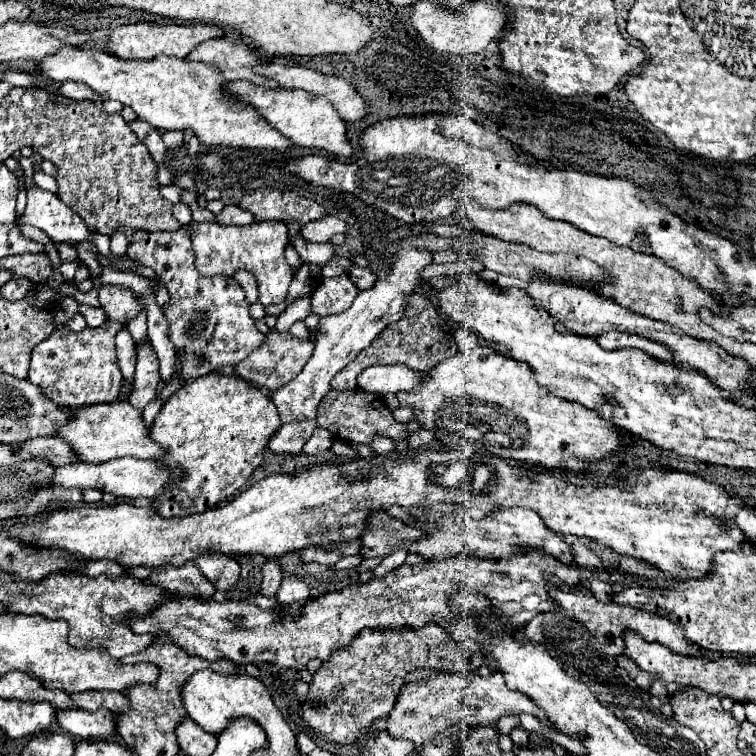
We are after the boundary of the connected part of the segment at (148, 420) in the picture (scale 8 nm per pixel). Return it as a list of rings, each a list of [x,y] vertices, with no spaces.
[[[154,399],[144,408],[143,419],[148,426],[152,425],[152,422],[154,421],[155,417],[157,416],[163,405],[163,401],[159,399]]]

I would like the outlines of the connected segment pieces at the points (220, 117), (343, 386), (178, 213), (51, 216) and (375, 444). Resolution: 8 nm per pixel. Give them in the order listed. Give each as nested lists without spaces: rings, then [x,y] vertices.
[[[64,46],[60,52],[52,56],[44,56],[44,60],[38,62],[38,72],[44,78],[50,78],[52,82],[66,84],[66,82],[82,82],[88,88],[92,88],[98,96],[100,102],[108,100],[118,100],[124,106],[130,106],[138,120],[150,122],[152,126],[160,130],[176,130],[176,128],[192,128],[200,142],[206,146],[230,146],[230,148],[242,148],[242,150],[288,150],[292,144],[278,134],[272,126],[268,126],[262,118],[256,116],[256,112],[250,106],[242,106],[238,102],[226,100],[224,94],[224,80],[220,72],[204,62],[188,62],[188,60],[178,60],[178,58],[166,58],[166,56],[156,56],[156,60],[122,60],[114,54],[108,52],[98,52],[92,48],[72,48]]]
[[[412,294],[412,296],[408,296],[408,308],[404,310],[404,316],[396,324],[388,324],[388,328],[384,328],[384,332],[380,332],[380,336],[376,336],[372,340],[372,344],[368,348],[364,348],[352,364],[342,368],[332,378],[330,390],[356,390],[356,376],[364,368],[374,366],[374,364],[382,364],[382,366],[406,364],[412,370],[426,372],[428,368],[434,368],[438,362],[442,362],[444,358],[450,358],[456,352],[458,352],[458,346],[456,346],[452,328],[440,316],[436,306],[420,294]]]
[[[178,202],[174,204],[174,218],[180,222],[180,224],[190,224],[192,222],[192,212],[190,212],[190,206],[184,204],[184,202]]]
[[[30,188],[28,190],[28,204],[26,204],[26,210],[22,216],[16,218],[16,226],[22,228],[24,224],[32,224],[32,226],[38,226],[40,230],[44,230],[52,242],[90,242],[94,246],[98,246],[98,250],[108,256],[108,259],[112,259],[113,255],[110,251],[110,238],[106,234],[100,234],[100,232],[90,232],[84,224],[84,220],[72,210],[68,208],[56,194],[52,192],[46,192],[42,188]]]
[[[376,434],[374,440],[370,442],[370,446],[372,446],[372,450],[378,452],[378,454],[390,454],[390,452],[394,452],[394,442],[392,442],[390,438],[382,436],[382,434]]]

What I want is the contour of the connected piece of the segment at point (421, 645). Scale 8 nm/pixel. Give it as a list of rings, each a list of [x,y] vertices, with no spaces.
[[[426,624],[424,628],[400,628],[400,632],[372,632],[370,628],[364,628],[348,648],[340,648],[340,652],[332,652],[328,660],[322,662],[322,666],[316,670],[312,680],[308,682],[310,690],[306,698],[300,704],[300,716],[302,722],[322,738],[328,738],[334,744],[354,744],[362,736],[370,736],[378,726],[378,720],[386,718],[388,712],[394,706],[394,700],[404,686],[406,674],[422,668],[422,666],[432,666],[438,672],[474,672],[480,662],[480,646],[472,640],[454,640],[450,638],[438,624]]]

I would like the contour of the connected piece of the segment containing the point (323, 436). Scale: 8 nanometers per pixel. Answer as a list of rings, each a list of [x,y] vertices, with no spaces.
[[[314,428],[314,432],[312,432],[312,436],[306,440],[306,444],[304,444],[304,454],[320,454],[320,452],[324,452],[324,450],[328,450],[330,446],[332,446],[332,436],[330,436],[330,432],[328,430],[322,430],[322,428]]]

